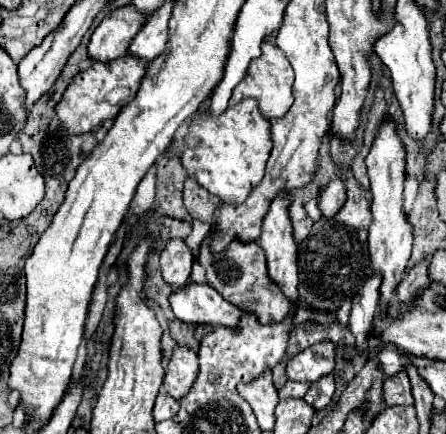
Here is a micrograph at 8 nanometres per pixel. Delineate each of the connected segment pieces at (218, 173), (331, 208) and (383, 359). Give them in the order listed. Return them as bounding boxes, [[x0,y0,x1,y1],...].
[[182,98,272,206],[318,178,346,218],[378,348,406,376]]

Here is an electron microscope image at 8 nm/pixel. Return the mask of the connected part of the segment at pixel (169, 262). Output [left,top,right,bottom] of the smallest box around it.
[160,238,194,288]

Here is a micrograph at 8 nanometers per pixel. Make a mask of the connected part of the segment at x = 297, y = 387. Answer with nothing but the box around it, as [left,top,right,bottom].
[278,340,336,398]

